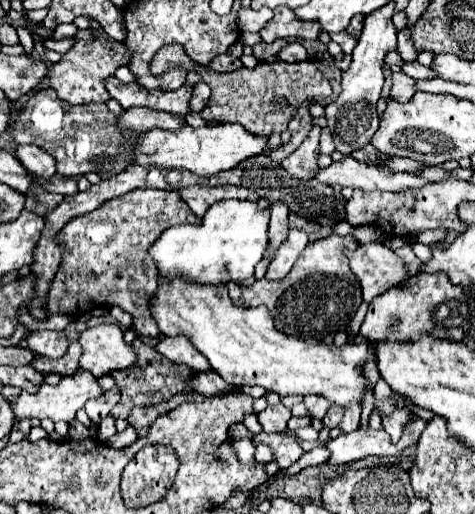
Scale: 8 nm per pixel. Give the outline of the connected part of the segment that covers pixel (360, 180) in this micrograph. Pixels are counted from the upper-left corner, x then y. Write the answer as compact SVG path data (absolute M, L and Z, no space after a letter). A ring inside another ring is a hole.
M352 157L332 163L328 169L320 169L316 179L326 185L338 183L342 187L358 187L362 191L376 191L378 189L378 191L392 191L392 193L416 189L416 187L422 187L428 183L420 175L390 171L384 165L358 163Z

